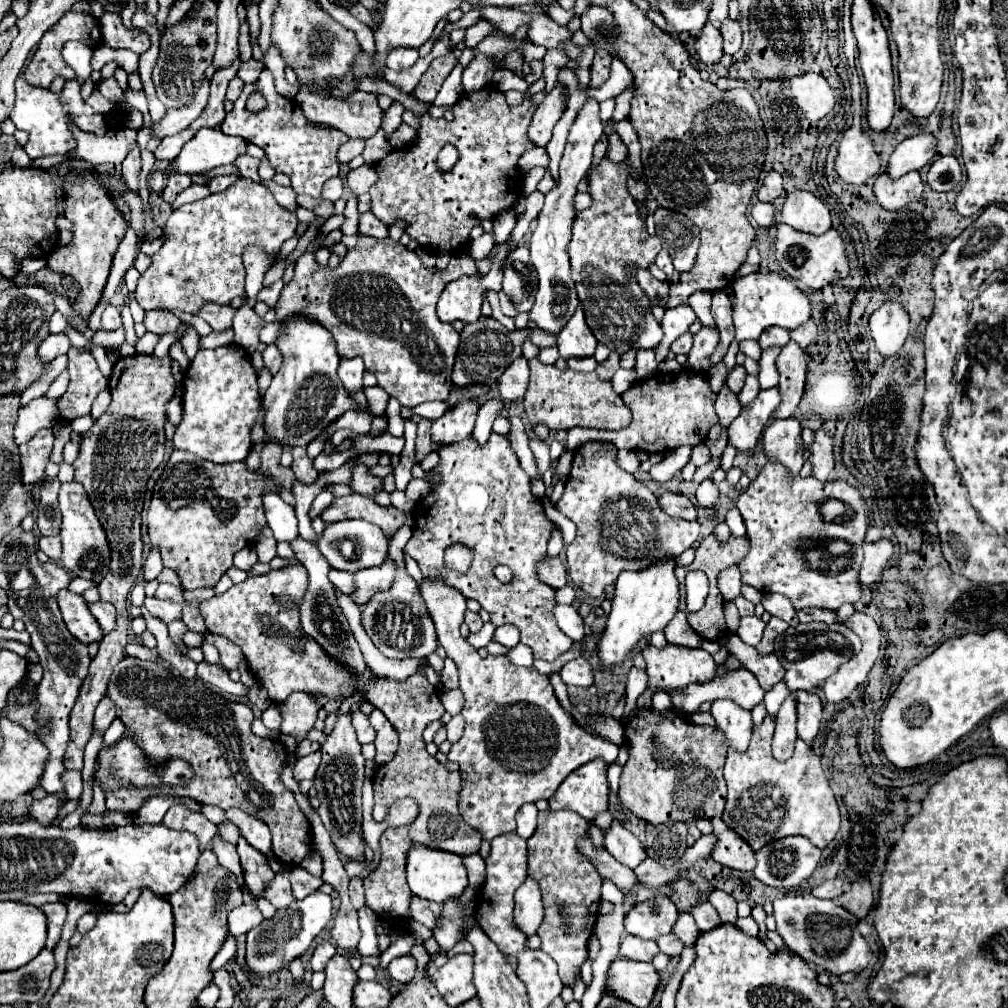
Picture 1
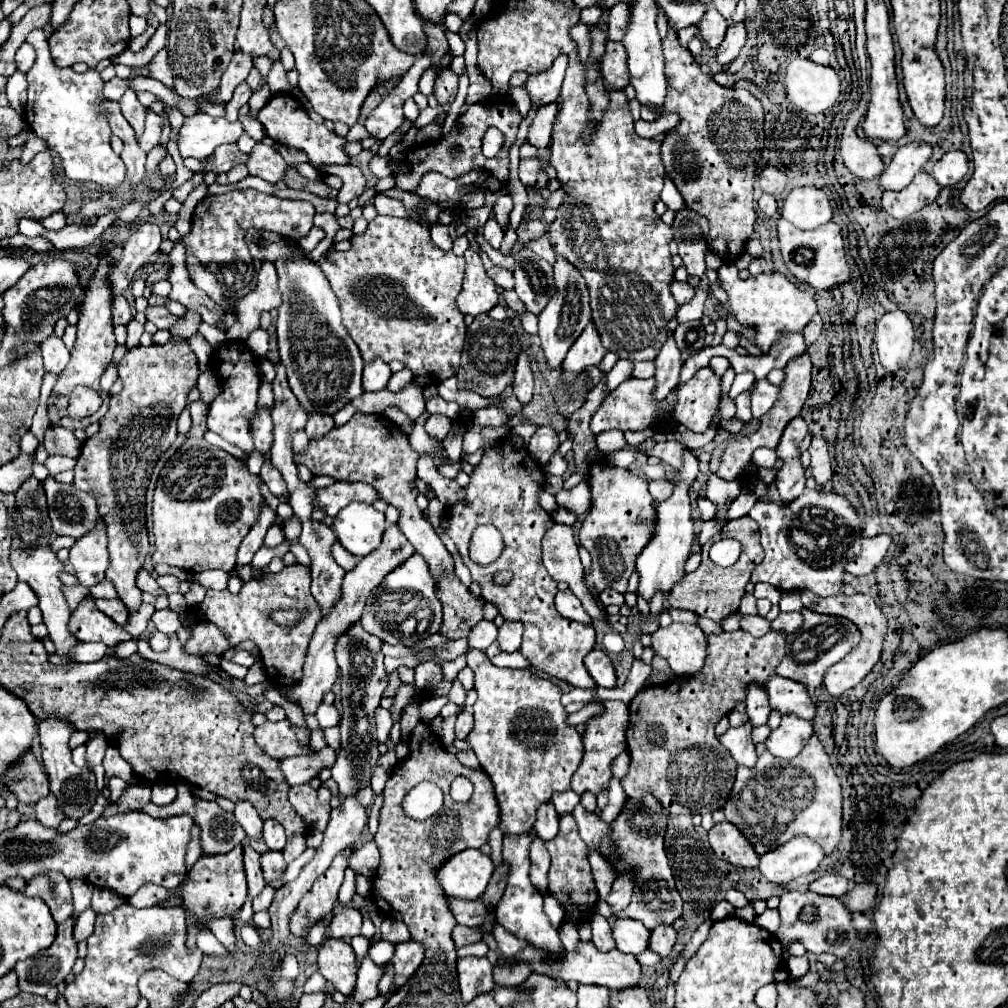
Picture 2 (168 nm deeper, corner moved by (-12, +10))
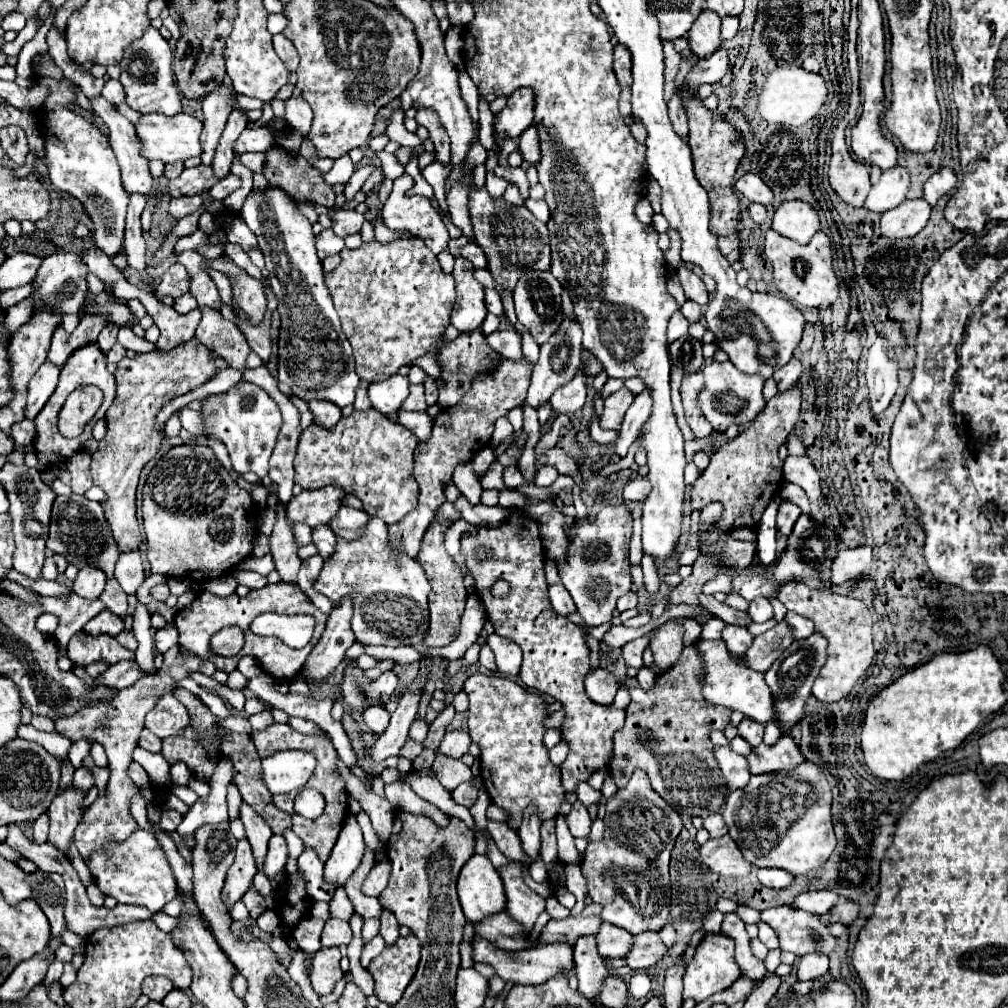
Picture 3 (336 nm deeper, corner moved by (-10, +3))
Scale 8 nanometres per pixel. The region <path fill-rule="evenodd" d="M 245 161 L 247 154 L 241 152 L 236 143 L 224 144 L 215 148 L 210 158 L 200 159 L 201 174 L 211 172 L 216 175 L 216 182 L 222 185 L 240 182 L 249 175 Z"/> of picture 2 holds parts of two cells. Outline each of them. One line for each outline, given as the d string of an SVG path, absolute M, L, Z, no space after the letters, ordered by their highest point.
M236 143L224 144L215 148L210 158L200 159L201 174L208 175L210 172L214 175L223 174L245 161L247 161L247 154L241 152Z
M240 163L239 166L231 168L231 170L228 170L228 172L223 172L223 174L217 174L216 182L222 185L232 184L244 180L244 178L246 178L248 175L249 173L247 170L247 166L245 166L245 163Z

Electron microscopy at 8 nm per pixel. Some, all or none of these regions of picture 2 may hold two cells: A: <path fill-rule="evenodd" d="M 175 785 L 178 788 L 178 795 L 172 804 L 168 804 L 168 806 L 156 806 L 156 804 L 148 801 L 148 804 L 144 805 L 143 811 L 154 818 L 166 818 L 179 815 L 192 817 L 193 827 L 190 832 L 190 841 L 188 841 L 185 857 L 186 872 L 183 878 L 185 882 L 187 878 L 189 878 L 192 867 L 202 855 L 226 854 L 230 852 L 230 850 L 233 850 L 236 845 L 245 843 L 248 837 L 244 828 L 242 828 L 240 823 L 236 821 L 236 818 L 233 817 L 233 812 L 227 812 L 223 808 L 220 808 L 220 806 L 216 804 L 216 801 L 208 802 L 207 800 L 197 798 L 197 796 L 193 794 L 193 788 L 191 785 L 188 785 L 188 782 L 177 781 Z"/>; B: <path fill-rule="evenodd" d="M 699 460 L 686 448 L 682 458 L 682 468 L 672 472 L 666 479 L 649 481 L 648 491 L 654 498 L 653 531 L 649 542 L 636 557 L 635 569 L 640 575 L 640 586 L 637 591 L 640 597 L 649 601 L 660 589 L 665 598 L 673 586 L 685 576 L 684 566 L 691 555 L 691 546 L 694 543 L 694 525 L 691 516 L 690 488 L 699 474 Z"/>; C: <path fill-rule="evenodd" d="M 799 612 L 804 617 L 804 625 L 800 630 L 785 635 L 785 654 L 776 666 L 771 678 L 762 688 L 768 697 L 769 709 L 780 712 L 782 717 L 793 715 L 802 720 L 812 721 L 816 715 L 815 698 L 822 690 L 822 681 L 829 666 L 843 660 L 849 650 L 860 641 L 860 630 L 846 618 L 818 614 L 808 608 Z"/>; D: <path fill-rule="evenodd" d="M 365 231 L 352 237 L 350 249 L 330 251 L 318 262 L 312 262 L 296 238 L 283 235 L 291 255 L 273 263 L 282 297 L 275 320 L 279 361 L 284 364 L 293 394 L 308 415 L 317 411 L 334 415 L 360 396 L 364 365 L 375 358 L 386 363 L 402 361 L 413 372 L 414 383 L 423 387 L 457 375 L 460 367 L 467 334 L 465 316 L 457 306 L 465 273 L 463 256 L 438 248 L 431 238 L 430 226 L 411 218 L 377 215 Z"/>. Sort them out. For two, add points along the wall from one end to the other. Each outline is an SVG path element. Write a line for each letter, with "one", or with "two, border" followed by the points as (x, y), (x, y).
A: two, border (193, 825), (200, 831), (199, 838), (202, 854)
B: two, border (669, 478), (668, 480), (672, 486), (671, 491), (667, 497), (655, 503)
C: two, border (775, 673), (797, 681), (814, 698)
D: two, border (317, 262), (337, 298), (344, 328), (359, 349), (361, 358), (365, 362)

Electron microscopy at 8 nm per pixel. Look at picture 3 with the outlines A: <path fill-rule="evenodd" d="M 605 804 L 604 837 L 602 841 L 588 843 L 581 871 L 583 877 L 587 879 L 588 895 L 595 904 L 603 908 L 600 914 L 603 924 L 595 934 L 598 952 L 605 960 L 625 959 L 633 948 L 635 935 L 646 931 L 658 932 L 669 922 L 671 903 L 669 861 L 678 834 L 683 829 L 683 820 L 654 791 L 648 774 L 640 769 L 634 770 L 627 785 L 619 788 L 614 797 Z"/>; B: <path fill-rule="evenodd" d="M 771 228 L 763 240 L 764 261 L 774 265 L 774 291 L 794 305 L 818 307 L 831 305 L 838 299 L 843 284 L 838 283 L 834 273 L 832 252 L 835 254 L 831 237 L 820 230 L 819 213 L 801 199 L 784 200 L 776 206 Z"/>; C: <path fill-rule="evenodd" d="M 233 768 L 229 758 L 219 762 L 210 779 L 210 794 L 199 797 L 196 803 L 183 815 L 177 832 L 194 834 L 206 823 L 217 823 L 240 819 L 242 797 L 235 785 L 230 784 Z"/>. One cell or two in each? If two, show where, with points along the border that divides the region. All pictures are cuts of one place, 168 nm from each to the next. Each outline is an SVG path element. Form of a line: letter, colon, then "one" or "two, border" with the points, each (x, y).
A: two, border (603, 922), (609, 922), (622, 927), (634, 936)
B: two, border (771, 228), (801, 244), (805, 244), (810, 240), (819, 229)
C: two, border (229, 783), (226, 790), (226, 808), (229, 820)

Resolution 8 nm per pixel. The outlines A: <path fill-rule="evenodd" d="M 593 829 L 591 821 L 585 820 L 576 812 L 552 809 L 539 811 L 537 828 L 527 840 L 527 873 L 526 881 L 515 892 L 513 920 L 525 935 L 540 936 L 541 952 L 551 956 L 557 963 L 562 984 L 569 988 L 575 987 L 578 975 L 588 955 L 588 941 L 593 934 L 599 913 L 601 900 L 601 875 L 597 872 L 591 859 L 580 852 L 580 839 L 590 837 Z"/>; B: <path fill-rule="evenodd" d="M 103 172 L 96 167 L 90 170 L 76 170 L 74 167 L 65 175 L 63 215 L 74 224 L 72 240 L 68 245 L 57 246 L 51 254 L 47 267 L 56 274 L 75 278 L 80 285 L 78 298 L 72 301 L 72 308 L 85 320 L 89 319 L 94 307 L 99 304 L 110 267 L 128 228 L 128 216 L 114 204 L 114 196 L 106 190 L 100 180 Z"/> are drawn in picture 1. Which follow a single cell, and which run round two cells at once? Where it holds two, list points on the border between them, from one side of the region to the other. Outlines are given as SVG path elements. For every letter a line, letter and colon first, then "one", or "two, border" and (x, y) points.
A: two, border (528, 877), (531, 877), (536, 882), (543, 907), (543, 915), (537, 932)
B: one

